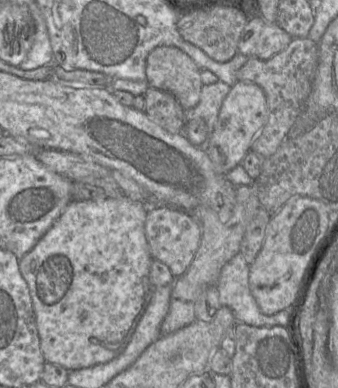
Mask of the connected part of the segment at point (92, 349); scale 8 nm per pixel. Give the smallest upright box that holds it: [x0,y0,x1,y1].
[19,195,154,372]

